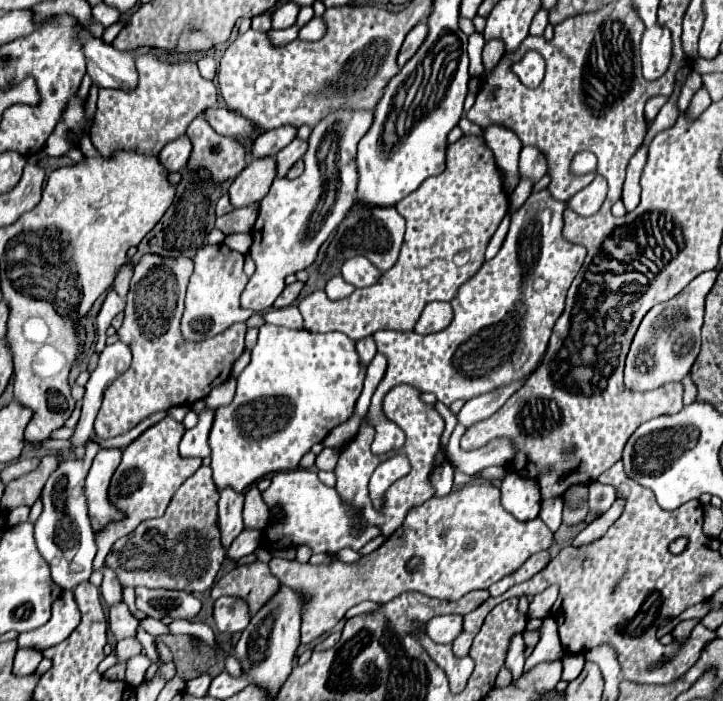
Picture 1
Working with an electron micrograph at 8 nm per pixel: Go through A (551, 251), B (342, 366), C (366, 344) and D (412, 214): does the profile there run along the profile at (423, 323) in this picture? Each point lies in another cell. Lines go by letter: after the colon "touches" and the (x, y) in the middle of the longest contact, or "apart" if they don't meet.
A: touches (439, 330)
B: apart
C: apart
D: touches (424, 307)

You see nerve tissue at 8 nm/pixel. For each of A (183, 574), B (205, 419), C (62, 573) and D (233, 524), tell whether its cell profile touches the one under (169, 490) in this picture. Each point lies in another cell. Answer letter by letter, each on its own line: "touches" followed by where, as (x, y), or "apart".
A: touches (153, 517)
B: touches (181, 454)
C: touches (96, 551)
D: apart

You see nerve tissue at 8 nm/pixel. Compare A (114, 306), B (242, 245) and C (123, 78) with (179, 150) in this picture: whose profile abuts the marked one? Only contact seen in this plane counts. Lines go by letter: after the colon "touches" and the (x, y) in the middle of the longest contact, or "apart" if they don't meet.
A: apart
B: apart
C: apart

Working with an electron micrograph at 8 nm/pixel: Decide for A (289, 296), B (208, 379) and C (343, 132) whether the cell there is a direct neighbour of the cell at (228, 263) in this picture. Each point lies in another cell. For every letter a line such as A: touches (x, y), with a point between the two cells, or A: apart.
A: apart
B: touches (182, 315)
C: touches (240, 301)

